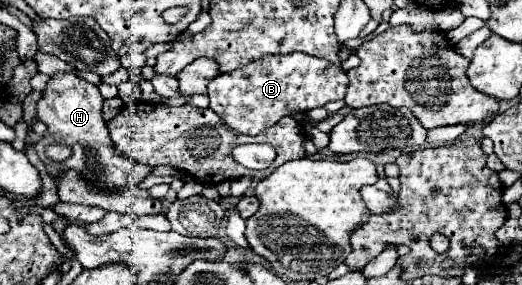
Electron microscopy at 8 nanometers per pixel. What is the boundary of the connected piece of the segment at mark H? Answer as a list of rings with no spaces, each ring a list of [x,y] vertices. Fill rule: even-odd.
[[[58,73],[50,79],[48,87],[44,89],[42,99],[38,101],[38,121],[42,121],[48,131],[36,143],[36,153],[40,161],[46,165],[48,175],[58,179],[64,171],[76,171],[86,183],[90,183],[96,191],[110,191],[122,187],[138,187],[152,171],[150,165],[136,163],[130,157],[122,155],[110,139],[110,131],[102,117],[102,103],[104,97],[100,95],[98,87],[84,81],[72,73]],[[50,143],[68,143],[72,147],[72,157],[64,163],[54,163],[46,157],[44,147]]]

